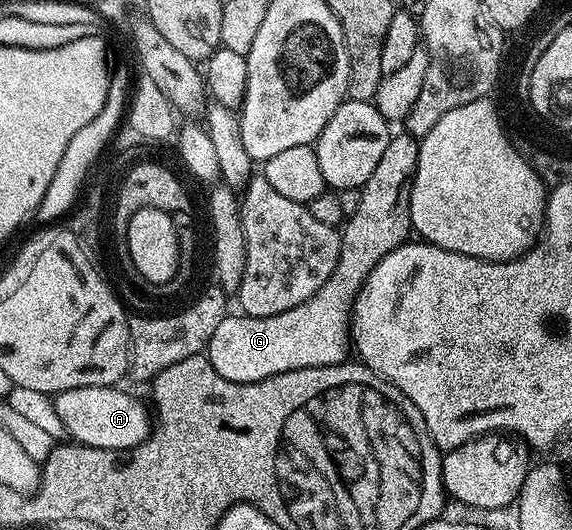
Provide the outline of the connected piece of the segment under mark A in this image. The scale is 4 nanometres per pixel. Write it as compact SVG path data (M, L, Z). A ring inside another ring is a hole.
M120 386L80 387L56 392L53 399L56 413L74 444L98 447L104 451L125 451L139 445L151 430L151 411L133 395L120 391Z

